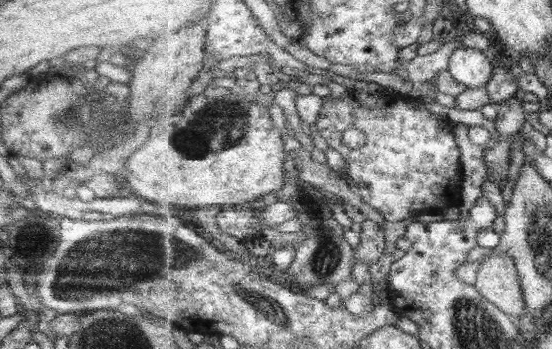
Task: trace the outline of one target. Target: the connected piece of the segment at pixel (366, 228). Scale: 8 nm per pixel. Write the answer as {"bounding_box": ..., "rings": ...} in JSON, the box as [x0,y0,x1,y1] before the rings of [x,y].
{"bounding_box":[355,221,386,264],"rings":[[[366,221],[360,225],[360,242],[355,250],[355,262],[358,264],[374,264],[382,258],[386,248],[384,228],[375,222]]]}

